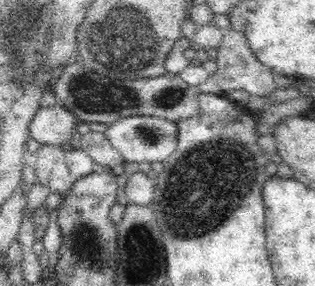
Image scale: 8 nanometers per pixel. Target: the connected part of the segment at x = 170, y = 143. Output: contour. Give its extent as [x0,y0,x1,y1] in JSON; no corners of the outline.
[106,115,177,167]

